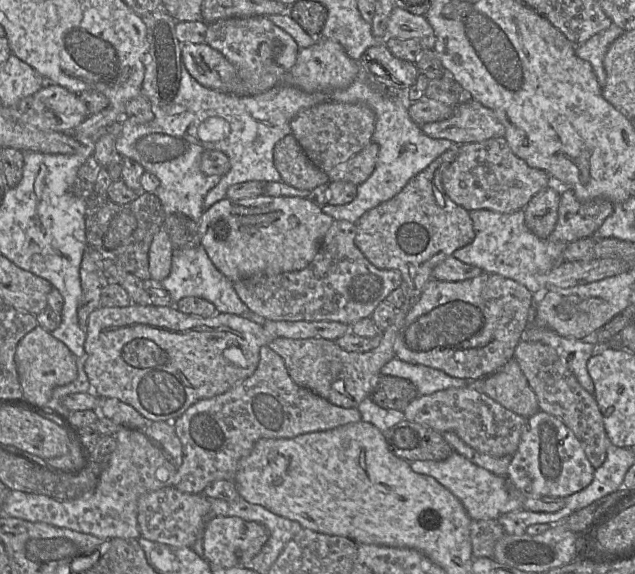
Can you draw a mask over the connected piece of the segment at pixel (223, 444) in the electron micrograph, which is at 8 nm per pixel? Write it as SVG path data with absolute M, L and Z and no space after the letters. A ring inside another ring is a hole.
M264 345L260 348L260 360L259 360L258 367L251 376L249 376L248 378L246 378L245 380L243 380L242 382L240 382L239 384L237 384L236 386L232 387L231 389L229 389L228 391L222 394L219 394L212 398L202 399L202 400L195 402L181 416L179 416L174 421L176 434L182 443L183 462L181 466L179 467L179 469L177 470L175 484L173 486L177 490L184 492L184 493L203 494L204 489L214 481L218 481L218 480L233 481L239 462L250 454L255 443L262 438L294 438L301 434L331 430L339 426L343 426L349 423L355 423L359 421L362 421L361 413L356 407L342 408L342 407L336 406L330 403L329 401L327 401L326 399L313 393L312 391L297 385L290 377L286 369L283 358L278 353L273 351L269 347L269 345Z

